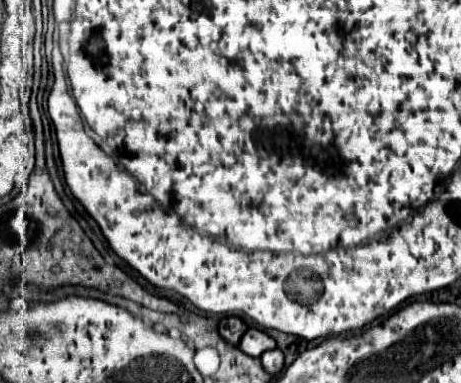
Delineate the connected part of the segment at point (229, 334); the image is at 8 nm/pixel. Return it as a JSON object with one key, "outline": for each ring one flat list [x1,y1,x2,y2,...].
{"outline":[[224,316,220,320,220,336,224,340,228,340,230,344,236,346,244,332,246,332,246,324,242,322,242,318,238,318,238,316]]}

